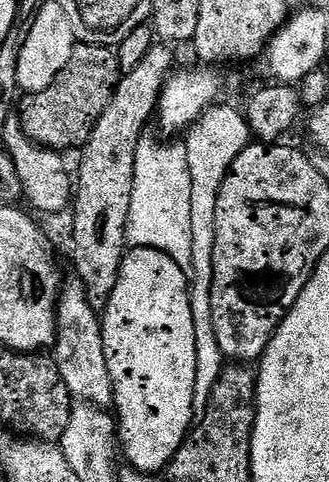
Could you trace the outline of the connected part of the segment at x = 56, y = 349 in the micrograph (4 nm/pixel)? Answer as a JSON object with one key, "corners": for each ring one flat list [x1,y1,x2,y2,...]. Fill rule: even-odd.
{"corners":[[77,280,63,281,58,295,56,328,52,357,71,399,99,408,113,407,114,389,108,372,108,360,104,360,102,320,99,311,88,304,82,283]]}

